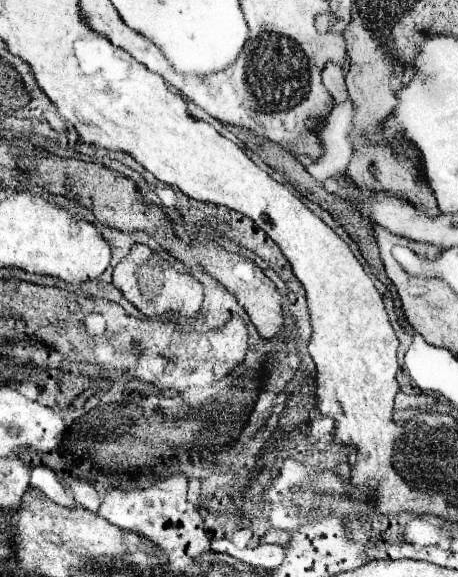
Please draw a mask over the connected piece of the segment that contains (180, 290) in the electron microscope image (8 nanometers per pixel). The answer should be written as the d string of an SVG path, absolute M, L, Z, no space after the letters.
M134 245L130 255L114 267L112 285L144 315L158 317L164 313L180 313L186 319L194 319L202 307L202 285L192 275L180 275L158 253L146 245Z

